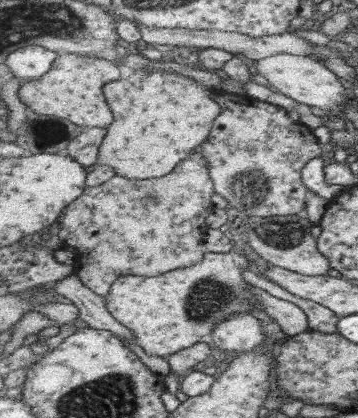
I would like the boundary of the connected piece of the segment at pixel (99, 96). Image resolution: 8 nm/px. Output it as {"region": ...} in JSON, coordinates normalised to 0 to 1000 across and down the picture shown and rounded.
{"region":[[[176,124],[154,144],[134,182],[112,191],[64,194],[47,232],[61,249],[106,273],[190,285],[218,301],[302,301],[318,292],[318,273],[291,234],[291,206],[318,191],[335,191],[335,163],[318,148],[282,136]]]}

